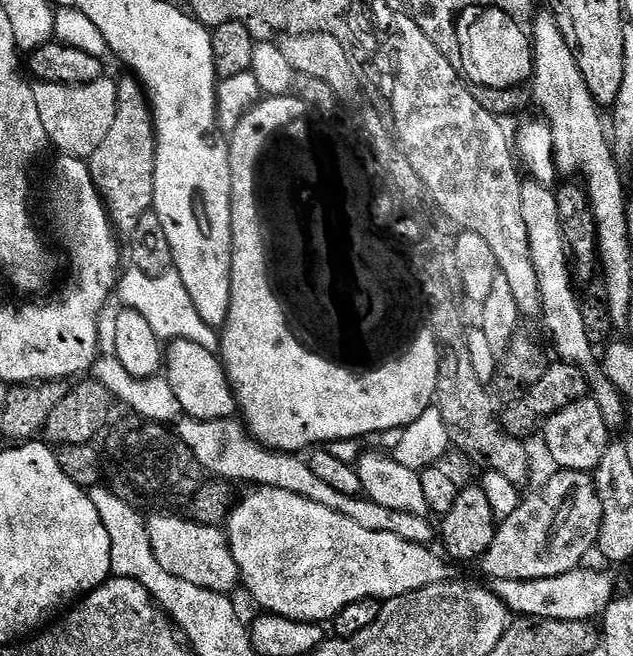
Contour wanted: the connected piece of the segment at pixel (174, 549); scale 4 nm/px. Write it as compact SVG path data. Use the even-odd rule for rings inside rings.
M156 514L147 519L148 540L152 552L160 566L176 578L182 578L192 586L208 589L211 592L228 594L241 581L240 568L237 565L230 545L215 525L202 525L190 518L178 518Z

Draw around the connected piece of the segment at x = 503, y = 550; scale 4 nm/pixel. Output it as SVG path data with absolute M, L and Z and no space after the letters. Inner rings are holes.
M553 471L553 476L533 496L525 495L520 505L509 517L502 520L496 529L493 546L478 561L480 572L493 580L541 580L558 578L581 567L588 551L597 547L600 527L604 521L604 501L597 481L586 472Z

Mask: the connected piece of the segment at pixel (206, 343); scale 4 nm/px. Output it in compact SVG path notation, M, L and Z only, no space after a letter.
M135 264L129 265L129 270L127 267L120 282L121 290L123 305L135 309L144 316L157 338L168 342L175 339L194 341L198 342L203 349L210 350L211 353L218 354L221 351L220 338L212 329L215 327L198 314L197 307L194 306L181 276L176 271L169 270L161 276L153 277L146 275Z

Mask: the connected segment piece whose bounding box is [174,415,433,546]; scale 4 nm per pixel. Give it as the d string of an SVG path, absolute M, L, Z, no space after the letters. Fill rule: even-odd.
M185 415L175 421L174 431L182 442L186 442L186 446L190 446L201 469L205 473L213 472L211 475L215 479L225 482L241 480L244 484L250 484L249 486L290 491L292 494L309 499L310 502L316 502L320 506L337 511L338 514L353 519L354 522L358 522L358 525L368 530L396 534L399 538L404 538L414 544L428 546L433 543L431 541L432 524L427 515L418 516L414 513L403 513L401 510L390 510L389 507L380 506L363 495L341 494L340 491L331 488L327 482L322 482L318 474L314 474L311 463L303 455L275 452L273 448L267 448L239 419L237 420L236 418L196 420L190 415Z

